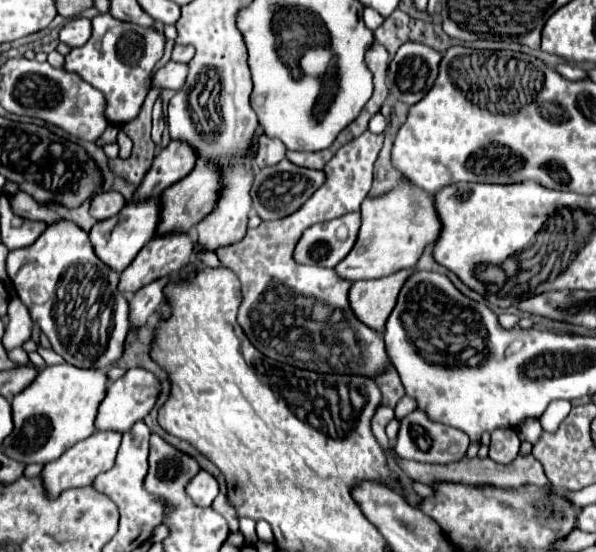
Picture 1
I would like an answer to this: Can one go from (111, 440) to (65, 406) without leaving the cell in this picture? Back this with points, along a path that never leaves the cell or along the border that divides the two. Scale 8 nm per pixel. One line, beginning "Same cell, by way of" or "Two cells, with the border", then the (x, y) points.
Two cells, with the border (43, 466), (59, 459), (72, 445), (87, 439), (95, 432)

